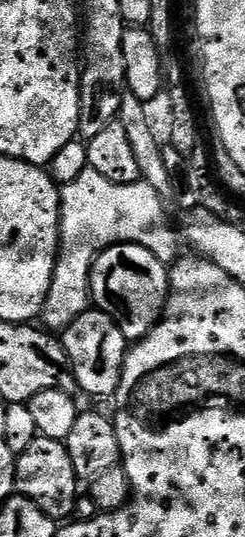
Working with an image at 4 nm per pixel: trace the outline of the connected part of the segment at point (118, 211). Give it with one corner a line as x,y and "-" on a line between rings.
82,168
78,178
71,180
60,190
62,211
58,233
58,259
48,288
48,300
40,315
45,329
50,332
65,330
78,314
82,314
92,302
90,296
90,269
96,256
116,242
135,242
148,252
159,256
177,255
178,234
166,215
163,195
141,180
132,184
112,184
104,180
100,172

